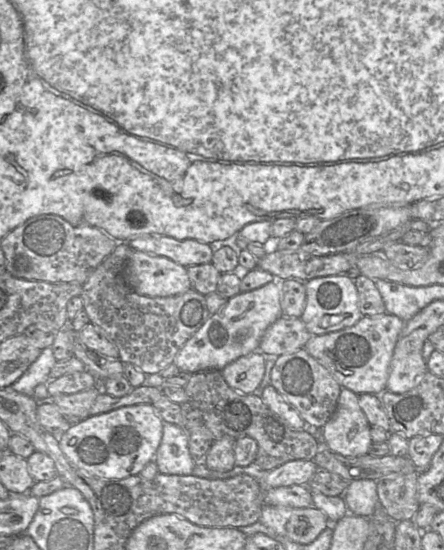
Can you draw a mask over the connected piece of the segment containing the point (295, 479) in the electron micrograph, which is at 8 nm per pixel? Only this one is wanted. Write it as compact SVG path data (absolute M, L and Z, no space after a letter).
M292 460L270 470L258 482L263 491L292 485L307 486L318 470L318 467L312 460Z

